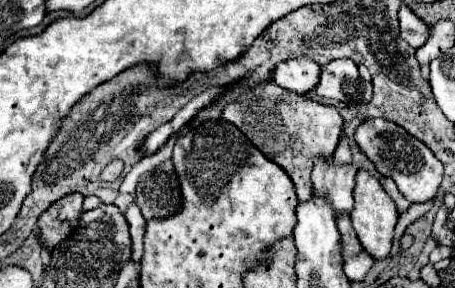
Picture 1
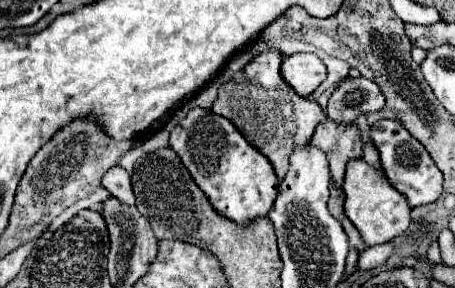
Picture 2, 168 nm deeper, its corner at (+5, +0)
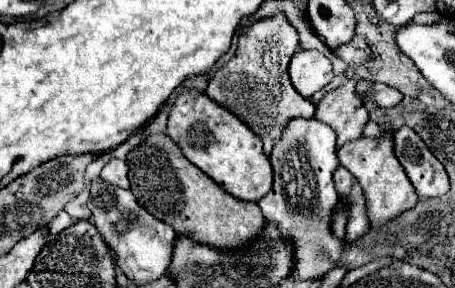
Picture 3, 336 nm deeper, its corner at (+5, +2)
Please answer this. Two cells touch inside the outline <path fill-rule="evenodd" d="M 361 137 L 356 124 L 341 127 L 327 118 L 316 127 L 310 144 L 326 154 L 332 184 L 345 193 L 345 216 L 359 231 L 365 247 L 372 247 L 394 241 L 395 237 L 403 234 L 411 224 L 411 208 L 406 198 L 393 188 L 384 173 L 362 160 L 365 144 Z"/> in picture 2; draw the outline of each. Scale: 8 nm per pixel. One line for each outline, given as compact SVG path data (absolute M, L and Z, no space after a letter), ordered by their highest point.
M327 118L316 127L310 144L326 154L332 184L337 189L342 189L348 162L363 157L365 144L361 137L354 123L341 127Z
M362 159L351 160L342 184L345 216L359 231L365 247L372 247L394 241L409 228L411 208L399 191L393 188L384 173L370 166Z

